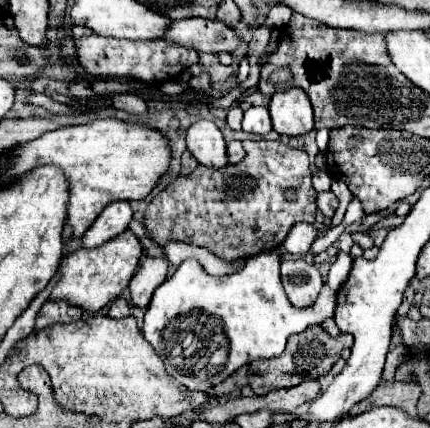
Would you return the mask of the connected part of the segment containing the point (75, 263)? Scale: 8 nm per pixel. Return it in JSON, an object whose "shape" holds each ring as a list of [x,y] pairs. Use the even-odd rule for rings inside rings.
{"shape":[[[129,229],[95,249],[81,247],[77,251],[71,251],[61,259],[59,267],[61,277],[53,287],[49,301],[67,301],[69,305],[75,305],[87,313],[97,313],[107,303],[115,301],[119,293],[129,285],[137,269],[139,257],[141,257],[141,243]]]}

